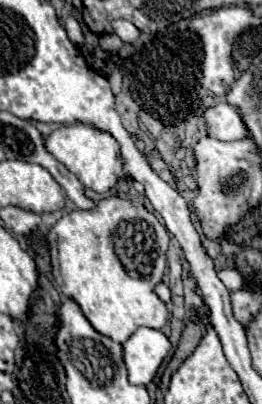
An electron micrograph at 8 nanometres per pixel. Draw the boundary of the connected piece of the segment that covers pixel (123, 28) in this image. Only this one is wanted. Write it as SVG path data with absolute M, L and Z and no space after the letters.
M114 20L112 28L122 38L122 42L126 42L126 44L134 44L140 38L140 30L128 20Z

